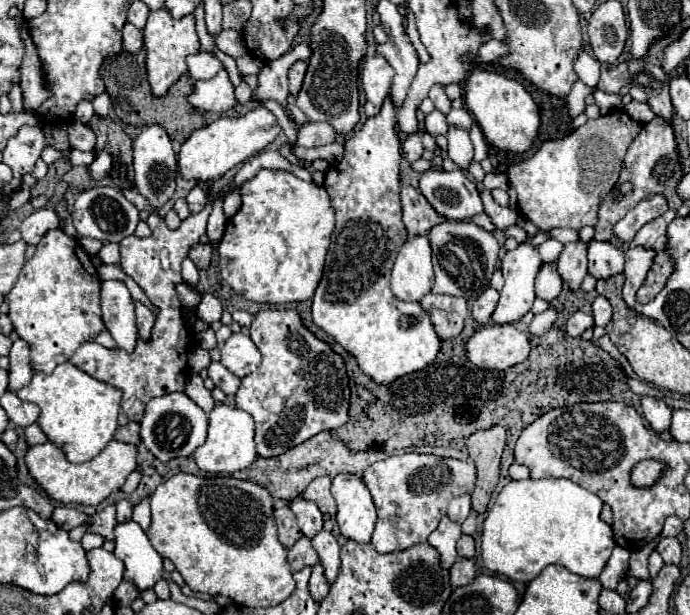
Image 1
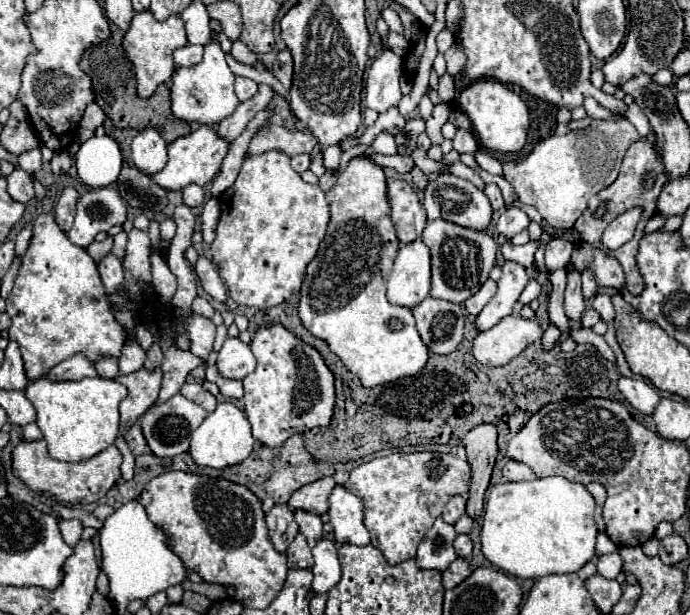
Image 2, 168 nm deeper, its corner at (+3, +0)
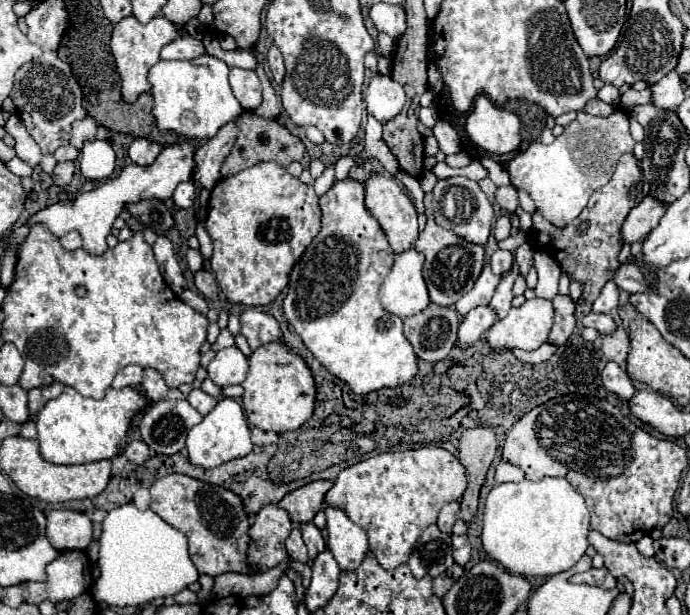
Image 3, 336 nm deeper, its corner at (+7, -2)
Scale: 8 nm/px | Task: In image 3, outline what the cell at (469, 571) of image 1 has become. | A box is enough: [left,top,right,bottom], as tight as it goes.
[433,564,463,598]

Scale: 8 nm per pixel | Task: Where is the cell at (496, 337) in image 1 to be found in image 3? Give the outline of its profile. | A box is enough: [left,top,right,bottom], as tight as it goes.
[487,298,553,354]

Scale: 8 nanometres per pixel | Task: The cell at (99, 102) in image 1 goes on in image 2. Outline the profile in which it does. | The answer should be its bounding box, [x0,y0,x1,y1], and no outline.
[77,102,105,142]

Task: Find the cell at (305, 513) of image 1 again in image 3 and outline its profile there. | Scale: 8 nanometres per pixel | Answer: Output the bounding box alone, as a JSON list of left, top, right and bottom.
[299,522,325,560]

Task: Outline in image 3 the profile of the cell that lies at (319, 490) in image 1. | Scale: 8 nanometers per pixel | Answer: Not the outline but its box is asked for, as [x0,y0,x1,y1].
[277,480,333,524]

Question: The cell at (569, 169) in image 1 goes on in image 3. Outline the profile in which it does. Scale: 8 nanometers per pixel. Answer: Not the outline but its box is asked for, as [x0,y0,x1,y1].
[507,110,635,228]

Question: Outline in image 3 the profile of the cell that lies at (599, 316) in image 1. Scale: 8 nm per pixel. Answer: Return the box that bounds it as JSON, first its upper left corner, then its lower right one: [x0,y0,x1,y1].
[593,280,619,314]

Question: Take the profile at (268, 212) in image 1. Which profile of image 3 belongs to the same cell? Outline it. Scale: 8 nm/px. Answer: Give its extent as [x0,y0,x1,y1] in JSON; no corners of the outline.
[205,162,321,306]

